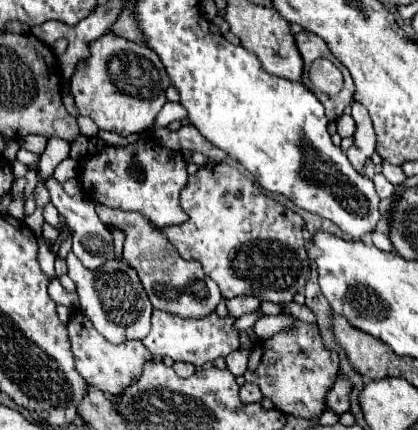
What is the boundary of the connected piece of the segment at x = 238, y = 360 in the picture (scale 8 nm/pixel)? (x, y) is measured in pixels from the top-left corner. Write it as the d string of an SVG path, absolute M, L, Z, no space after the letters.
M236 350L232 354L226 356L226 364L228 364L228 370L234 374L234 376L242 376L244 370L248 368L248 350Z

